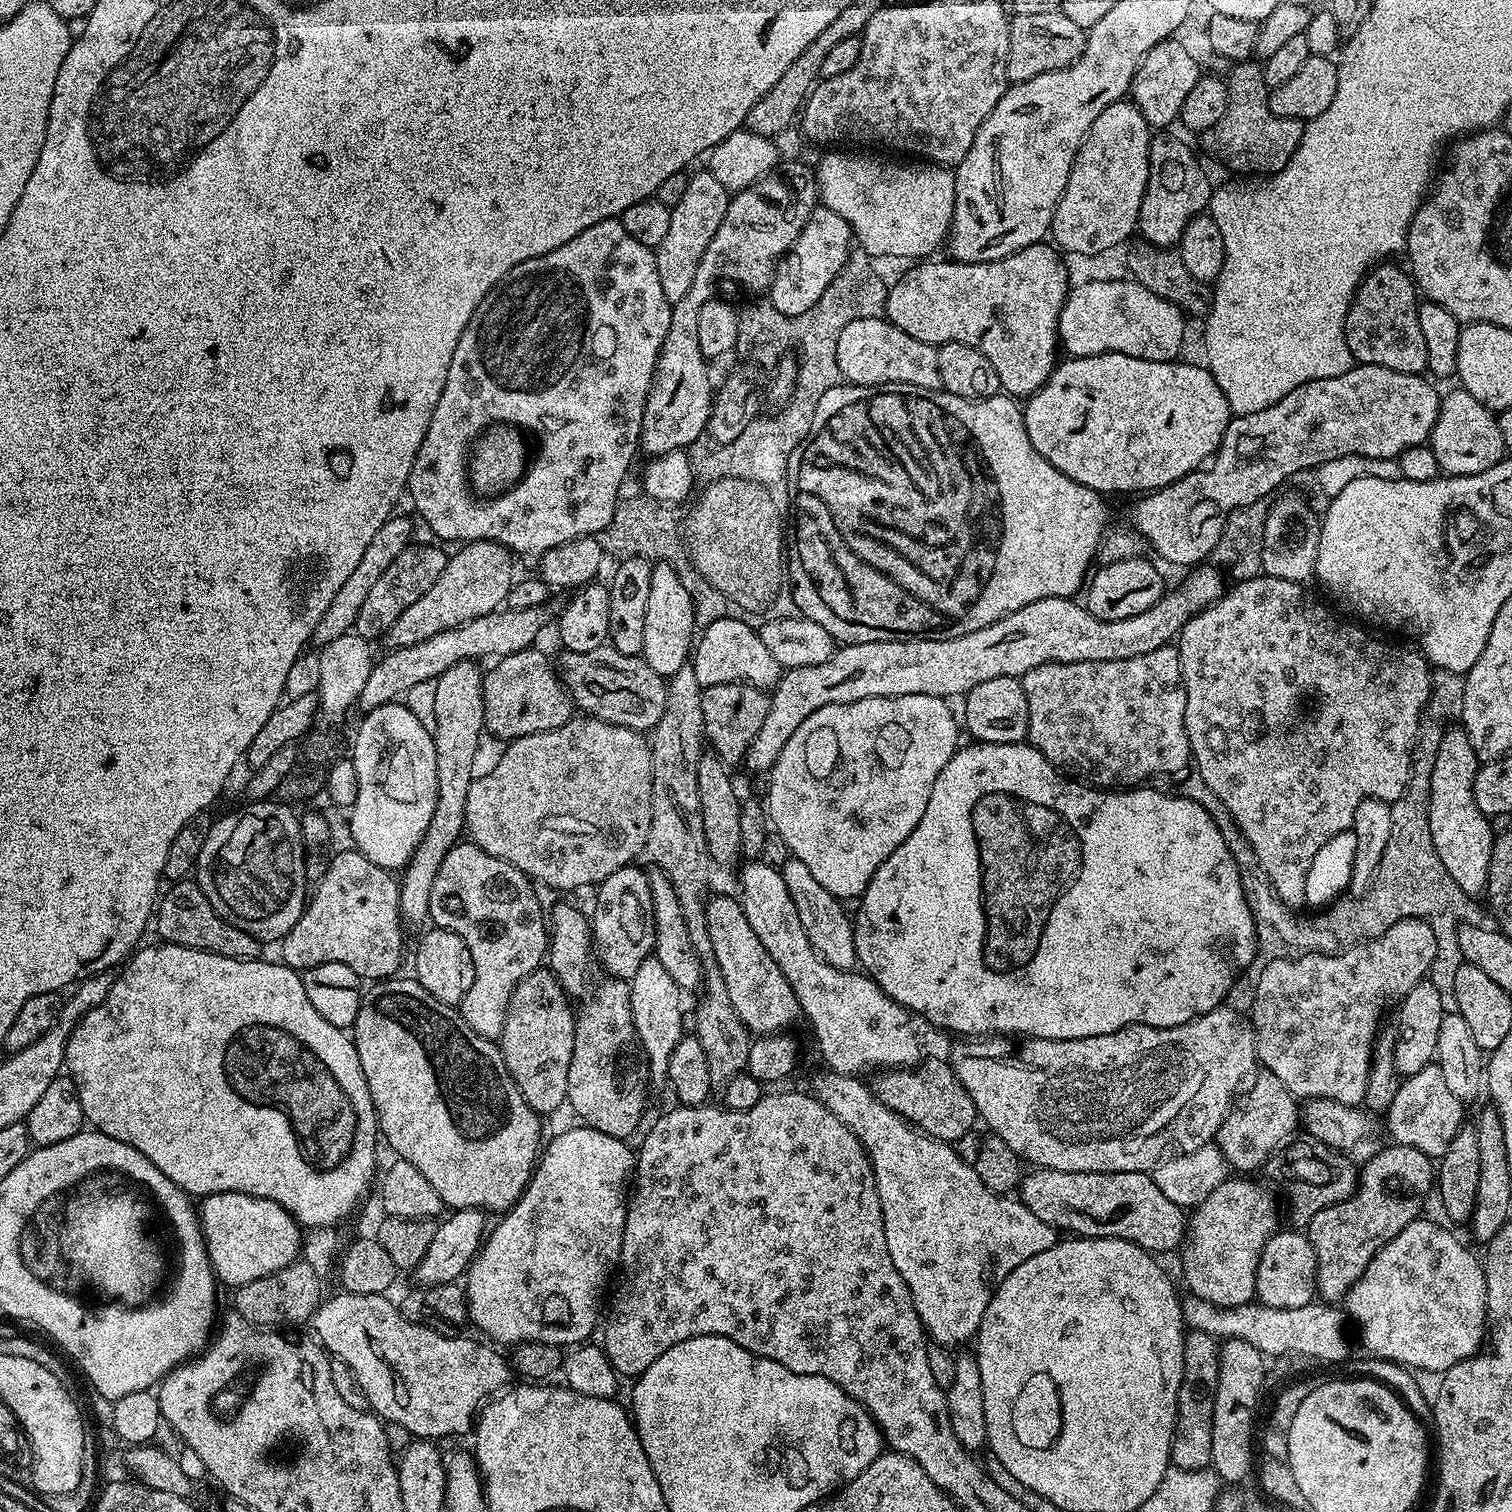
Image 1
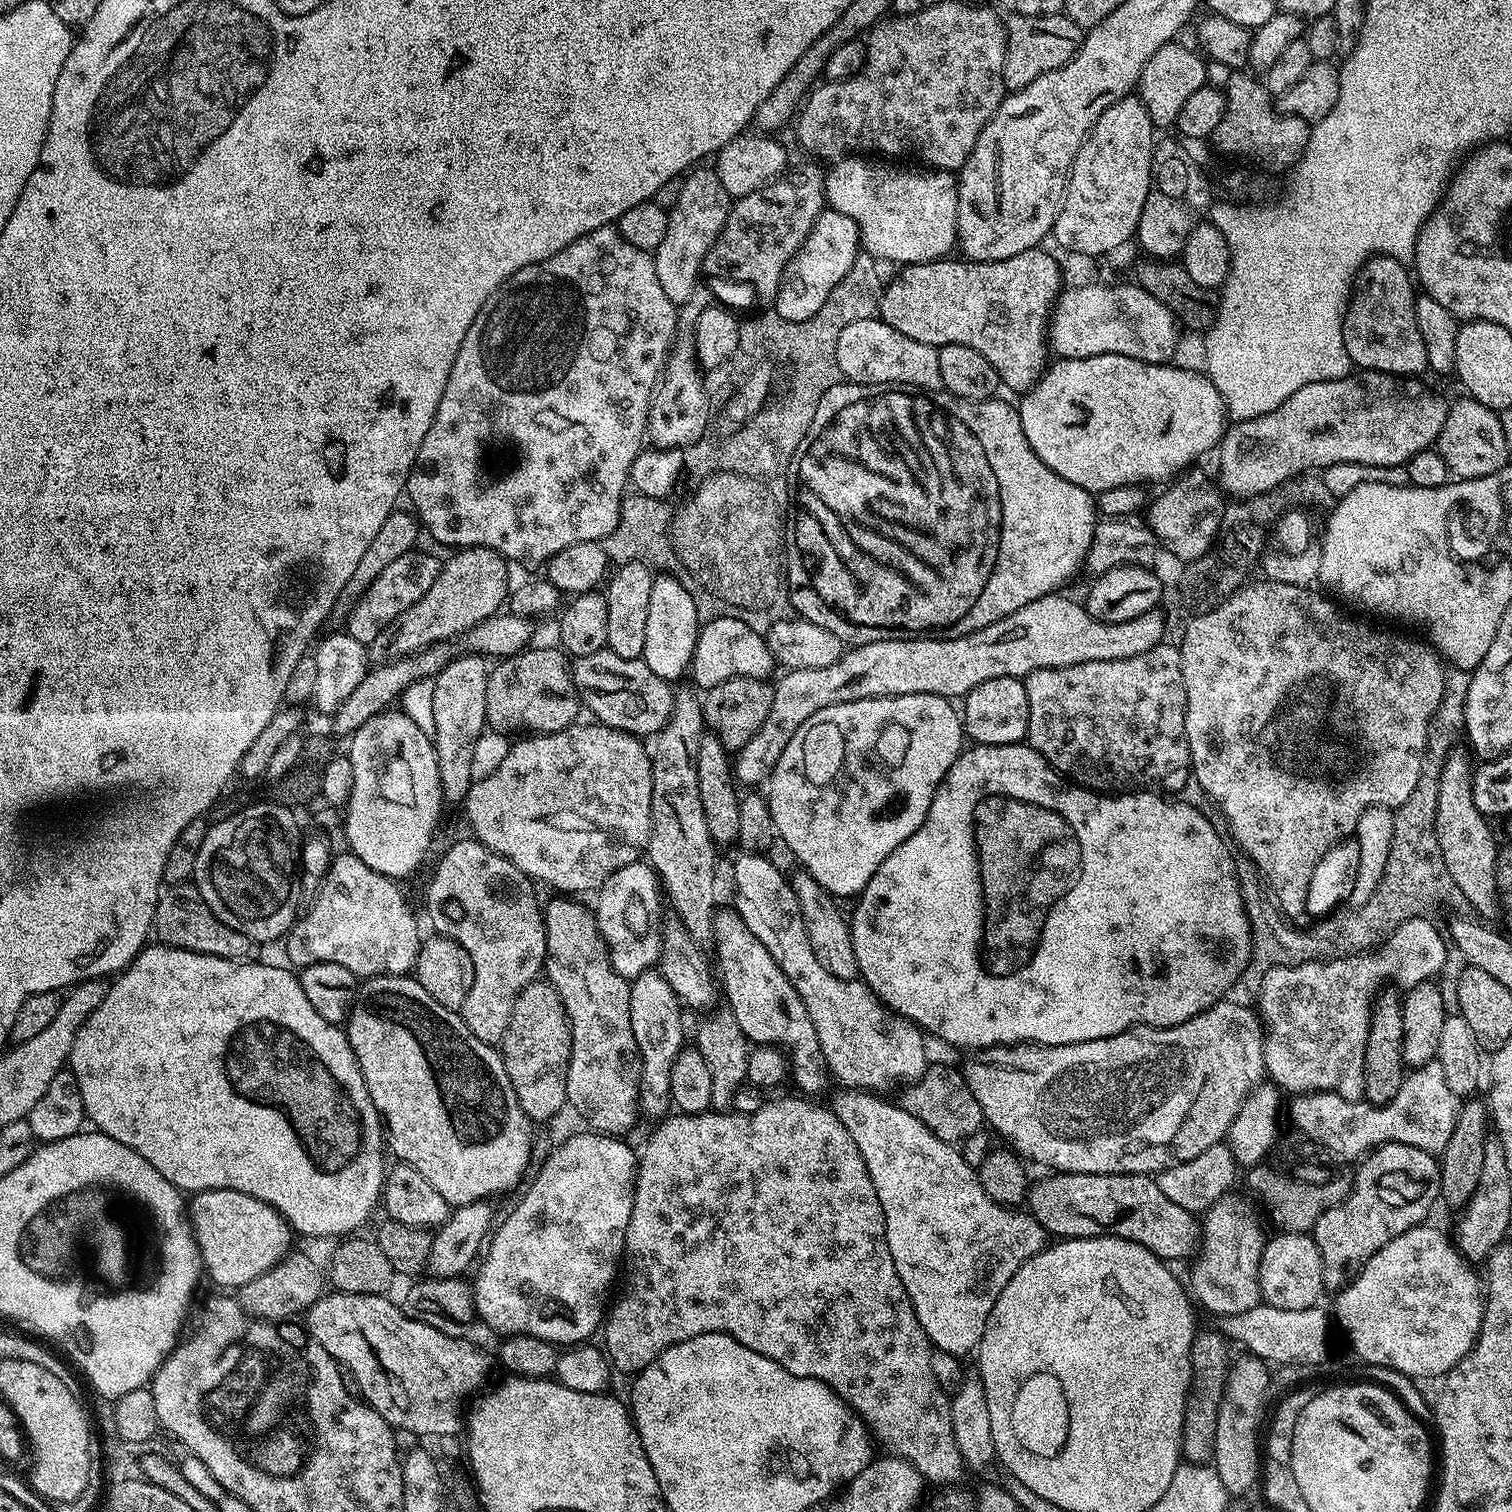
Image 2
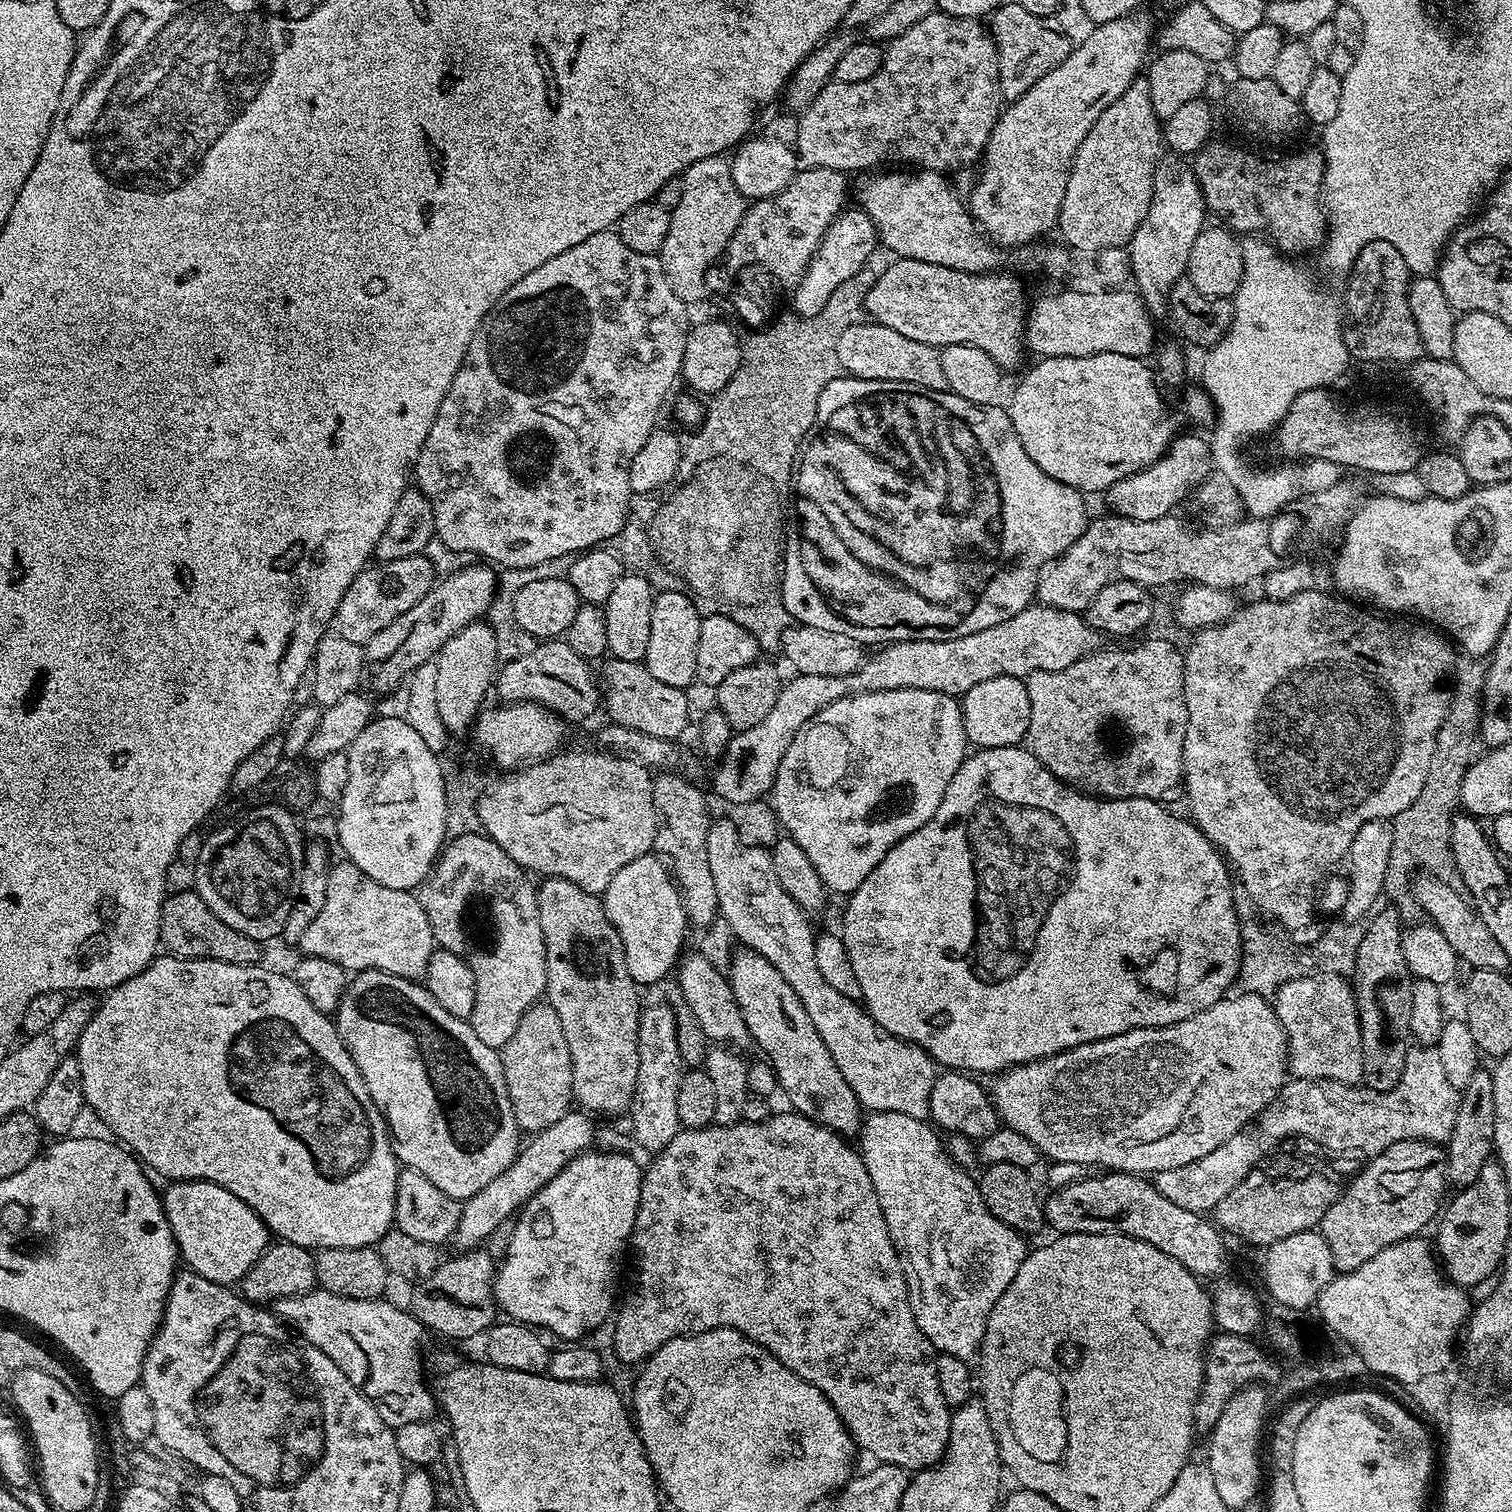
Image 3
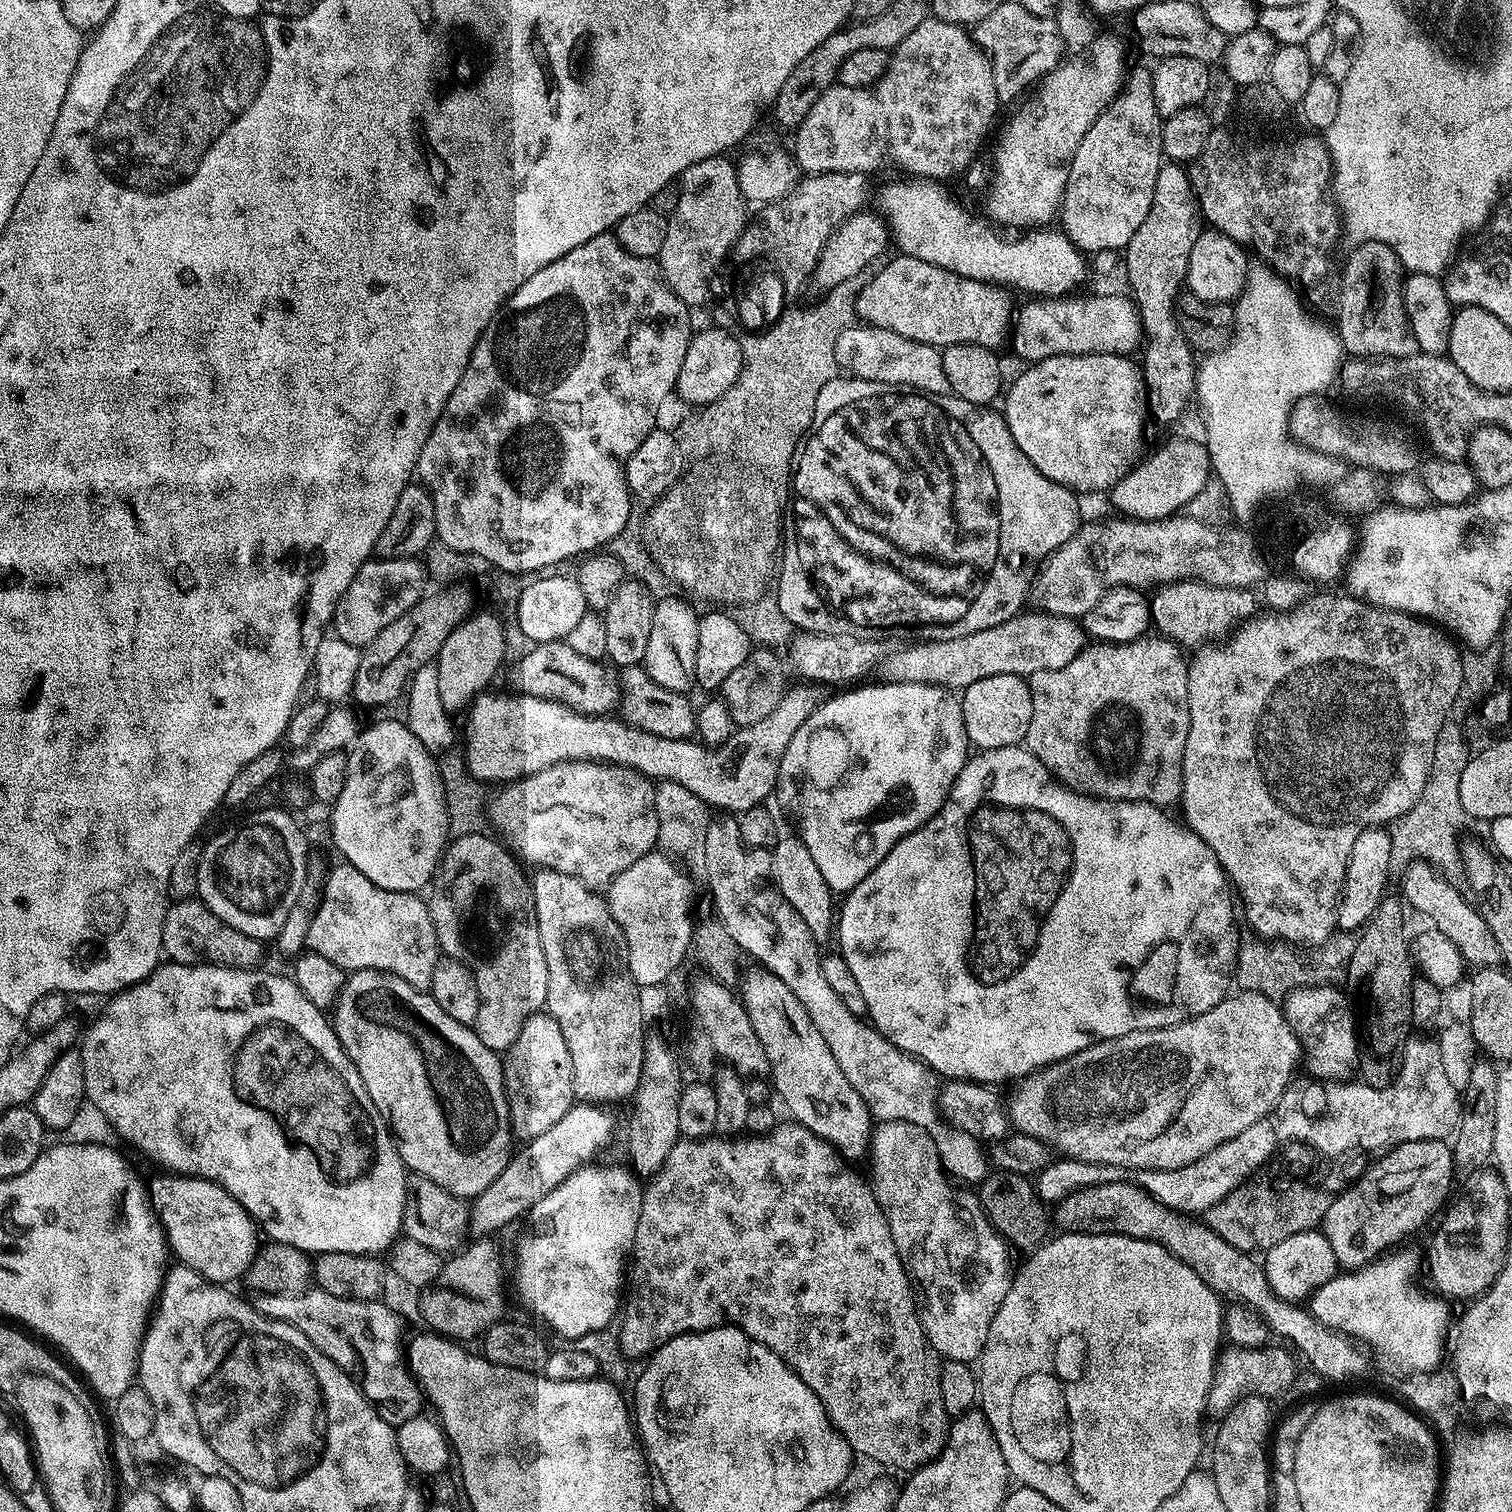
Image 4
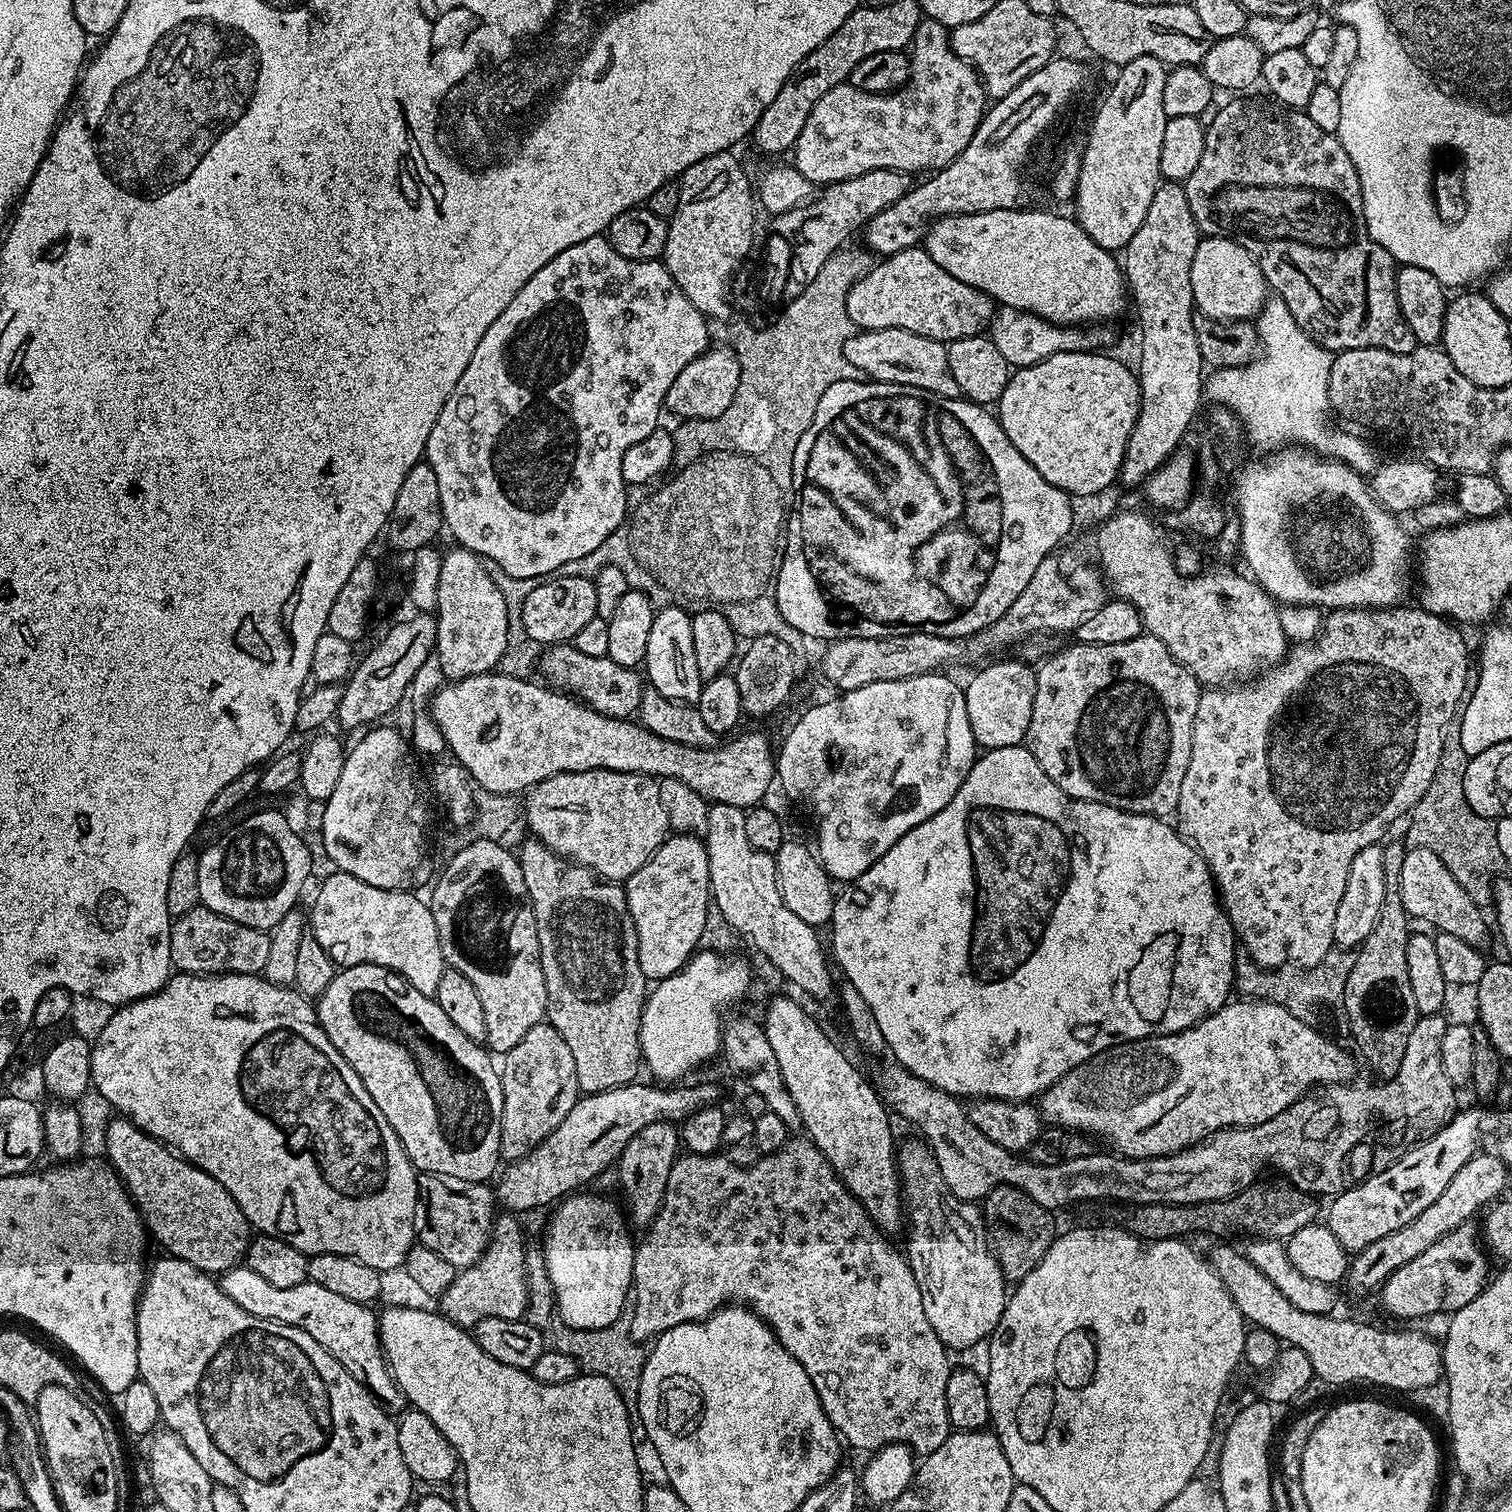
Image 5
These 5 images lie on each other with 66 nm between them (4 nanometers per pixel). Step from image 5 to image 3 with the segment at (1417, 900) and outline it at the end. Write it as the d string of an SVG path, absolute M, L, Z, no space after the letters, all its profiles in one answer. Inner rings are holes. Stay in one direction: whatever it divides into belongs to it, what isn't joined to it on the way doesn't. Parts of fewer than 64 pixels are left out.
M1431 874L1417 875L1410 884L1411 899L1420 900L1425 914L1428 915L1425 917L1435 924L1436 929L1442 934L1442 938L1446 938L1446 942L1450 942L1457 957L1463 963L1465 960L1469 969L1481 968L1482 970L1507 973L1510 961L1506 958L1502 946L1498 946L1494 934L1490 934L1486 922L1482 922L1482 918L1471 903L1459 891L1457 891L1458 893L1456 891L1457 889L1453 885L1442 882Z

